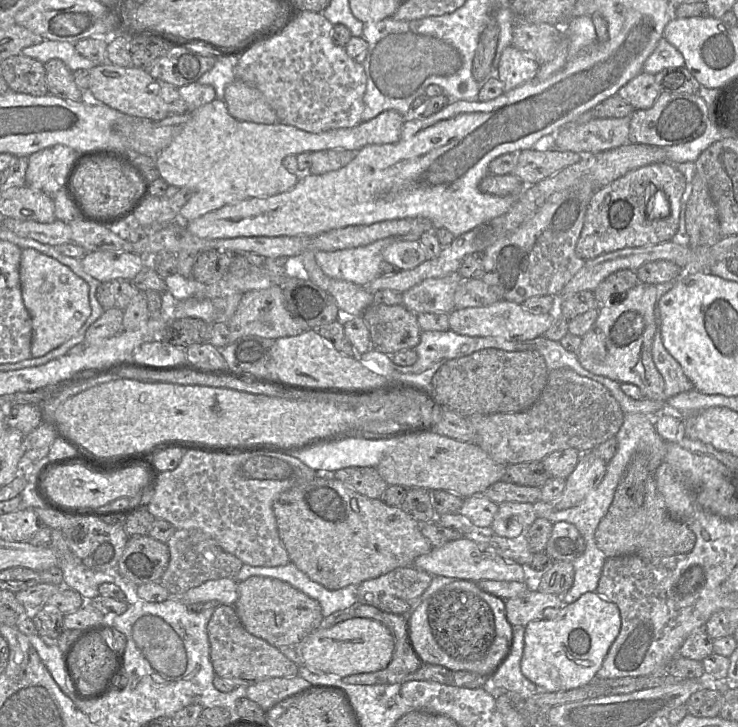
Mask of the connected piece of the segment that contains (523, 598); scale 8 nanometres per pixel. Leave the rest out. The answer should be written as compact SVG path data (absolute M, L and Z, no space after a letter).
M527 590L521 595L505 600L506 617L512 626L525 627L531 621L544 619L545 609L559 609L563 605L562 596L540 590Z

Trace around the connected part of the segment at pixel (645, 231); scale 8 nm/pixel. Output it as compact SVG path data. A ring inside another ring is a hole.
M671 163L647 165L628 172L610 184L600 188L591 198L584 224L576 244L576 254L583 260L624 248L651 246L671 241L680 224L680 211L689 196L689 184L684 175ZM646 185L654 185L662 191L670 205L670 214L660 220L649 220L646 206L651 195Z

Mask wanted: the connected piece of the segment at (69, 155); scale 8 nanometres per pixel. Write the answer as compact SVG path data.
M64 145L33 153L28 157L26 185L49 196L62 189L64 192L76 153L74 149Z

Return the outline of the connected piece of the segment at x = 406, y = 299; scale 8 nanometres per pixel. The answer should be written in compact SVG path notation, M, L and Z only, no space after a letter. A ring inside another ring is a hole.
M456 275L426 279L402 293L402 305L415 315L450 313L454 310L457 286Z

